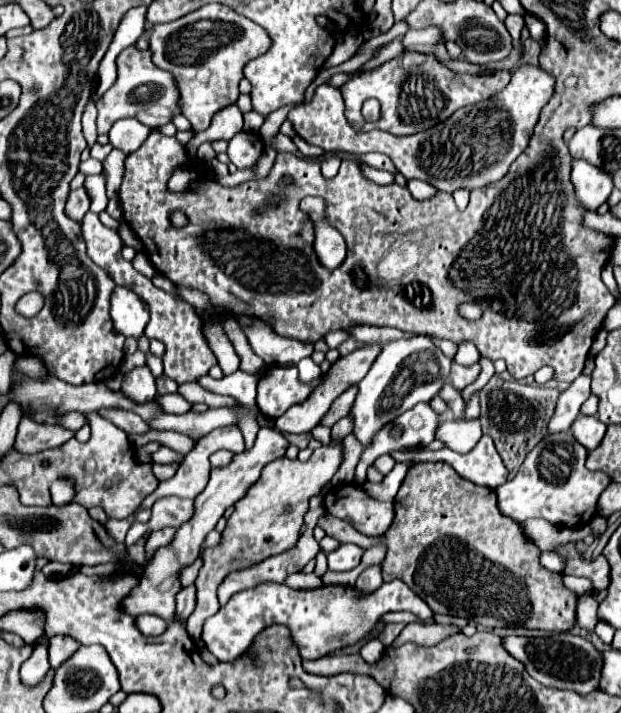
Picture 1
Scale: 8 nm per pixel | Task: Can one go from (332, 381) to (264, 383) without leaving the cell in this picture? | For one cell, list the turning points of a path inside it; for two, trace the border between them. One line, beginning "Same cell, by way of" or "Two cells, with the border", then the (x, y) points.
Two cells, with the border (274, 419), (279, 418), (291, 406), (304, 402), (320, 384), (321, 376)

